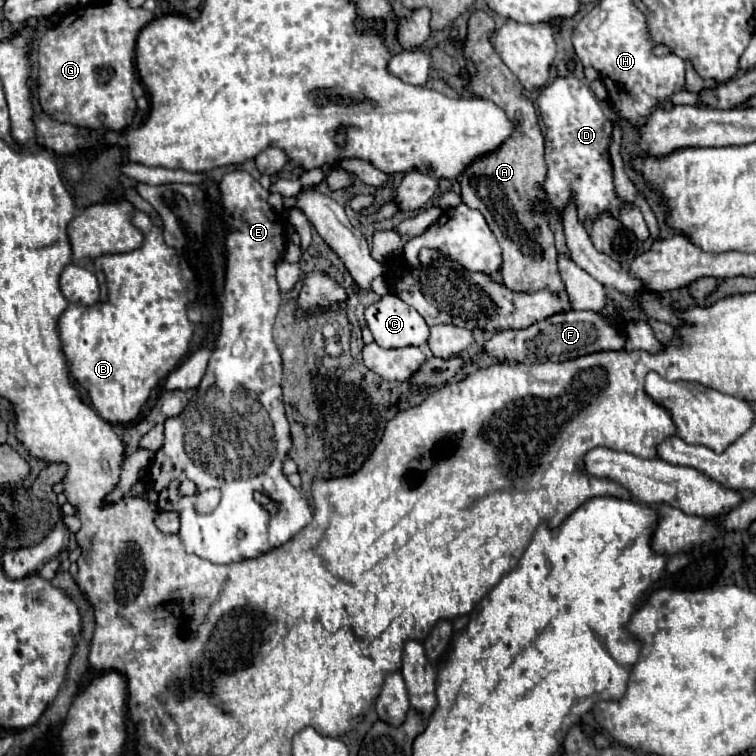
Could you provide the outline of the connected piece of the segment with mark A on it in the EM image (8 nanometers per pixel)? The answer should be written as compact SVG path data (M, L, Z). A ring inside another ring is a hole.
M474 10L468 20L468 40L462 48L466 58L470 58L478 72L470 78L470 92L478 98L492 100L498 104L510 120L516 122L516 132L506 140L496 152L476 160L460 176L462 202L470 208L476 208L486 218L490 230L498 238L502 248L502 280L510 290L516 292L536 292L548 288L550 292L562 292L564 284L558 274L554 248L554 234L550 230L548 214L538 212L536 206L546 198L542 192L542 180L546 178L546 160L544 160L544 136L538 128L534 104L524 96L524 88L500 60L490 44L494 32L494 18L482 10Z

